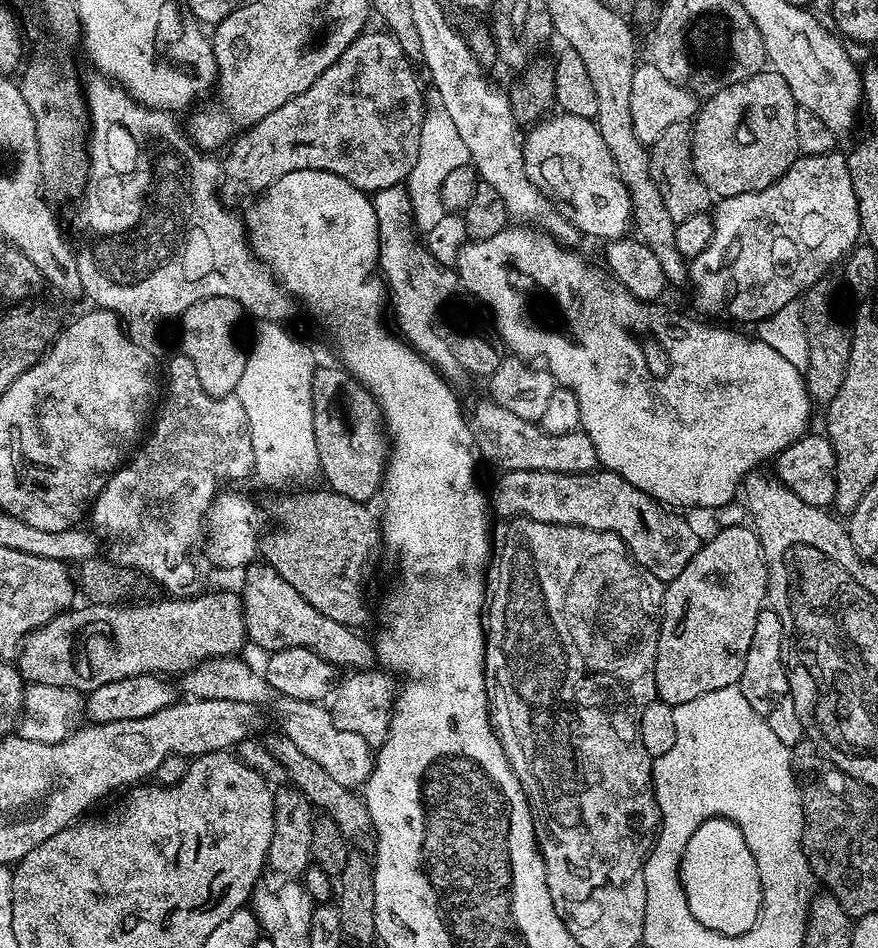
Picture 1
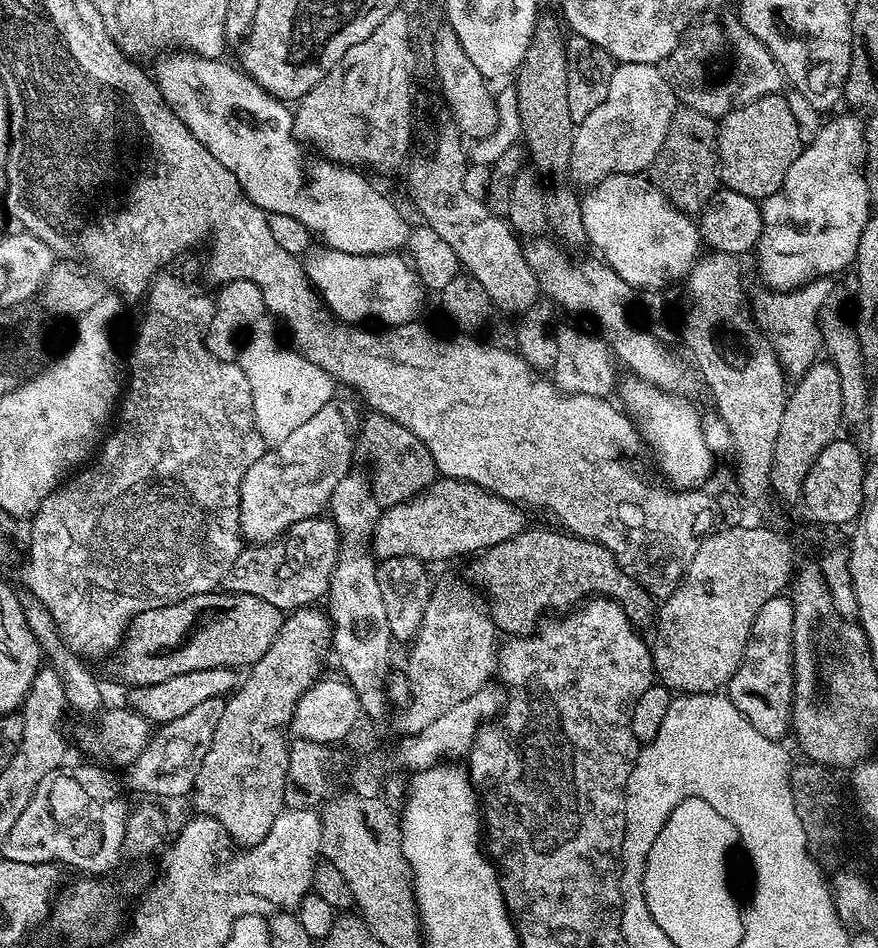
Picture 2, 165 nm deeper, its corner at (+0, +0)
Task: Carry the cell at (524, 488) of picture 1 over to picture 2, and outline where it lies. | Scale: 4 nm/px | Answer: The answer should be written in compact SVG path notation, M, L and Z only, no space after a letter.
M440 476L413 500L381 511L380 520L372 530L370 548L381 561L391 556L413 556L420 561L430 562L460 554L466 556L470 552L479 554L514 539L524 531L524 514L523 507L498 494L487 492L482 486Z

